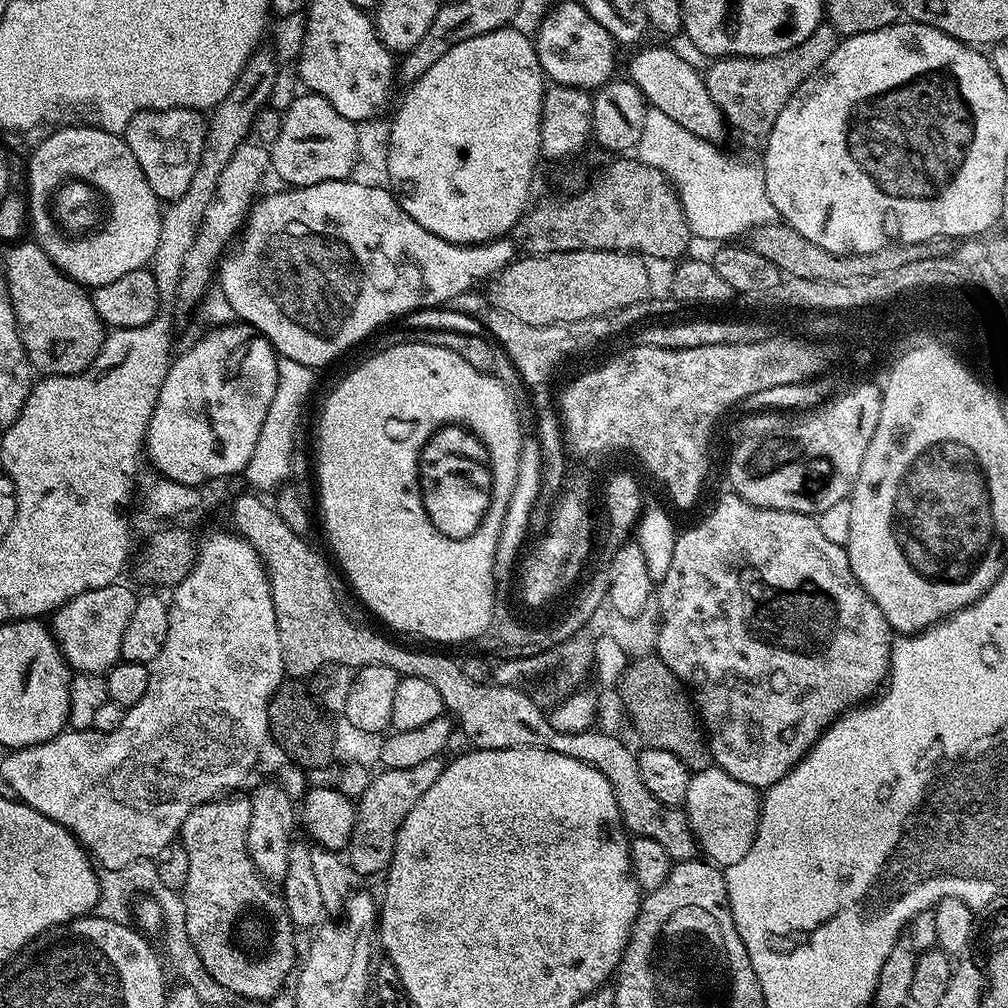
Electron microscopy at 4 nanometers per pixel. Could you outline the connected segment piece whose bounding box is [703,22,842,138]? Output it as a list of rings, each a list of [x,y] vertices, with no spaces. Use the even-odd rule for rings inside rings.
[[[822,22],[814,26],[814,34],[798,42],[790,50],[779,52],[777,56],[722,56],[711,61],[703,73],[706,90],[714,98],[714,106],[724,115],[725,121],[748,136],[767,137],[768,131],[778,122],[782,106],[790,102],[794,90],[810,78],[834,54],[842,37],[834,26]]]

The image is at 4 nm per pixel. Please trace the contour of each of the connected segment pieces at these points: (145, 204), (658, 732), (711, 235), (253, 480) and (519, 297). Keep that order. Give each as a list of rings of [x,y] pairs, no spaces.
[[[91,126],[92,128],[60,128],[52,132],[32,152],[28,160],[28,188],[26,187],[26,199],[28,202],[28,215],[30,217],[30,232],[33,232],[35,243],[47,256],[52,259],[53,264],[69,276],[70,279],[78,281],[89,290],[95,290],[106,286],[110,282],[118,282],[118,278],[130,274],[130,270],[148,268],[154,258],[154,249],[158,246],[158,230],[160,229],[160,218],[162,215],[161,201],[157,200],[154,190],[150,190],[150,182],[146,182],[146,174],[142,174],[142,166],[138,166],[138,158],[130,150],[127,139],[123,135],[107,132],[105,128]]]
[[[650,655],[640,659],[633,659],[629,663],[626,672],[622,674],[618,685],[619,692],[620,700],[624,703],[625,714],[632,719],[632,724],[636,727],[637,734],[644,739],[643,743],[647,747],[670,750],[670,754],[674,754],[674,758],[682,761],[692,772],[701,772],[713,767],[712,751],[708,748],[706,733],[701,721],[698,719],[698,713],[693,701],[690,699],[684,685],[680,683],[680,679],[659,658],[655,655]]]
[[[649,107],[646,122],[642,125],[642,138],[636,143],[634,152],[642,163],[661,172],[675,188],[693,237],[728,242],[731,241],[728,240],[731,236],[740,236],[743,232],[748,234],[764,224],[773,223],[777,214],[770,202],[770,194],[766,194],[763,171],[744,160],[732,161],[726,153],[719,152],[716,148],[719,147],[713,141],[699,140],[694,134],[690,134],[690,130],[682,130],[682,126],[678,126],[674,118],[662,114],[662,110]]]
[[[278,359],[278,386],[266,422],[262,422],[262,434],[258,434],[258,446],[250,454],[250,462],[244,467],[243,479],[248,479],[249,489],[269,488],[275,490],[285,483],[292,472],[292,455],[296,452],[296,427],[300,424],[300,415],[304,412],[304,403],[312,392],[313,369],[302,366],[302,362]]]
[[[574,250],[524,254],[513,259],[487,285],[486,299],[492,307],[514,314],[530,326],[578,322],[582,318],[606,316],[640,300],[649,299],[645,257],[614,250]]]

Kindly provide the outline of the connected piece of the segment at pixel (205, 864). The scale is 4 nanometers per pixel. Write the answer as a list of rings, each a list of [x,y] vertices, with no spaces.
[[[225,794],[217,796],[215,800],[208,800],[205,804],[199,804],[194,810],[190,810],[190,814],[186,814],[186,822],[182,822],[179,843],[184,845],[186,854],[190,854],[190,878],[186,878],[186,886],[182,893],[186,906],[185,928],[186,934],[194,950],[197,951],[201,959],[201,965],[206,966],[206,970],[213,976],[216,983],[226,986],[226,989],[232,992],[233,997],[239,998],[241,1001],[247,1002],[252,1000],[268,1000],[283,993],[286,986],[284,983],[293,975],[294,969],[298,964],[298,956],[296,960],[296,935],[298,929],[293,924],[290,914],[284,905],[283,895],[279,891],[276,892],[271,883],[261,876],[260,872],[254,866],[254,862],[248,853],[248,827],[250,826],[250,806],[252,805],[251,795],[236,796],[240,794]]]

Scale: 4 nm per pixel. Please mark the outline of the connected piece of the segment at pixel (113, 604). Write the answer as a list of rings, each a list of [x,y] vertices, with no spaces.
[[[117,582],[80,594],[53,613],[50,620],[53,636],[73,671],[104,674],[119,663],[122,634],[129,626],[137,602],[137,593],[124,582]]]

